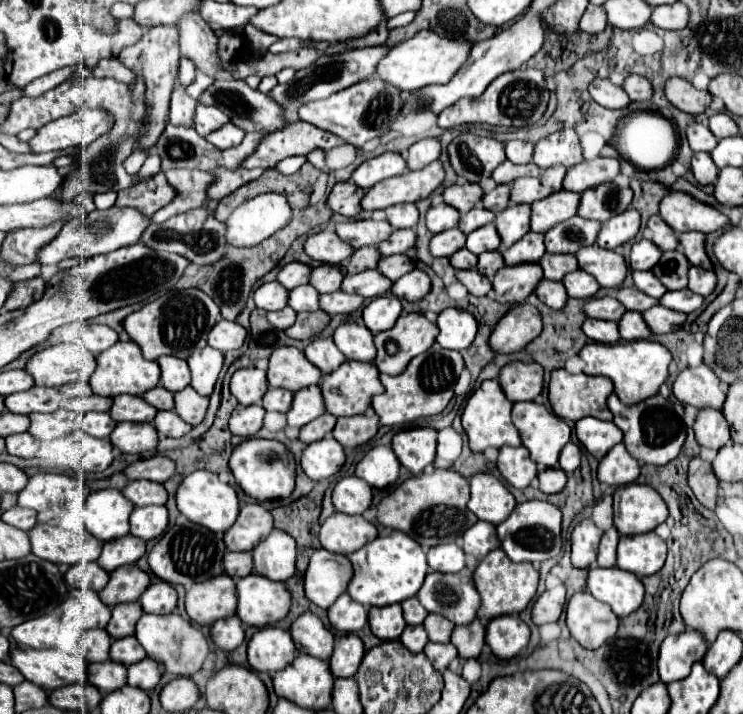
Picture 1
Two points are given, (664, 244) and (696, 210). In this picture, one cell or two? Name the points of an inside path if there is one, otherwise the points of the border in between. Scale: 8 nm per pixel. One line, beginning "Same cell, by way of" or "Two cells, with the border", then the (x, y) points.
Two cells, with the border (658, 214), (676, 232), (676, 235), (678, 235)

